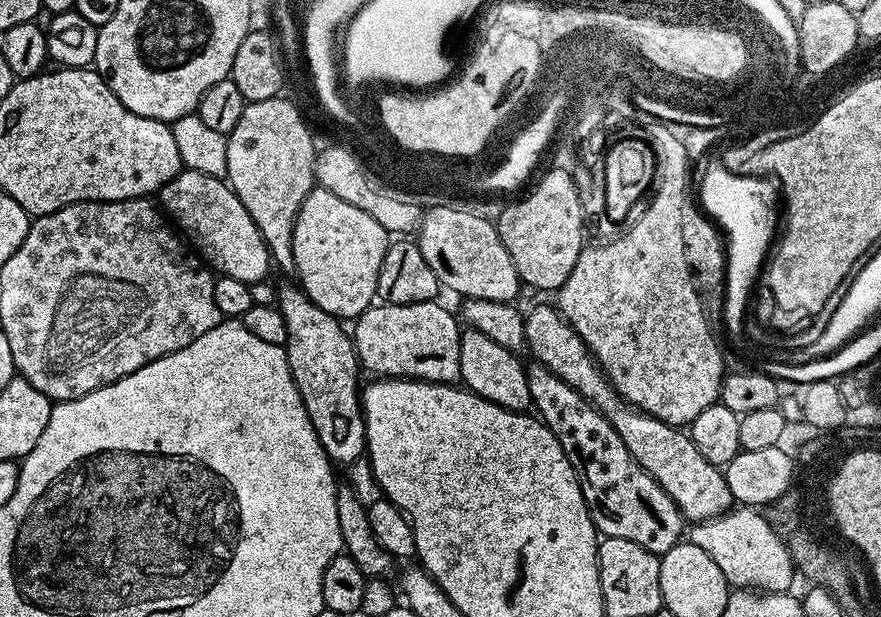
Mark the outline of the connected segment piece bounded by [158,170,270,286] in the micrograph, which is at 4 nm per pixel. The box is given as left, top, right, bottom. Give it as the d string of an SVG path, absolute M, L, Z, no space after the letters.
M182 170L167 186L160 189L158 204L181 233L189 232L193 236L191 247L217 273L238 278L238 282L253 286L267 278L270 257L266 242L258 226L254 226L254 218L250 218L246 206L242 206L232 187L221 177Z

